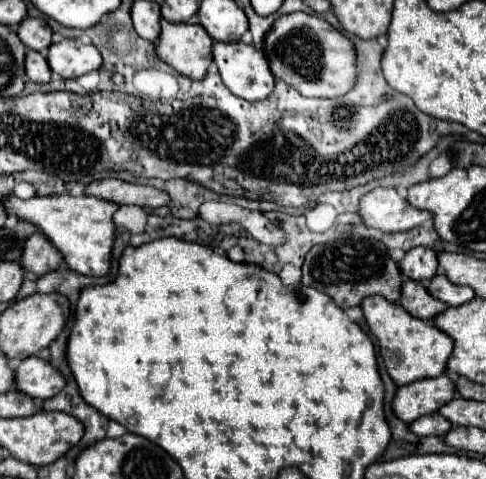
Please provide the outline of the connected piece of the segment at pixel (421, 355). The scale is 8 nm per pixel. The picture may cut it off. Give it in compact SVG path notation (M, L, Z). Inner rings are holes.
M380 295L366 297L360 303L360 307L362 307L364 319L366 319L372 335L378 339L386 371L398 387L402 387L410 381L438 377L446 371L446 361L452 355L454 343L446 333L436 329L436 325L432 321L416 319L410 313L406 313L398 303L390 303L386 299L382 299Z

